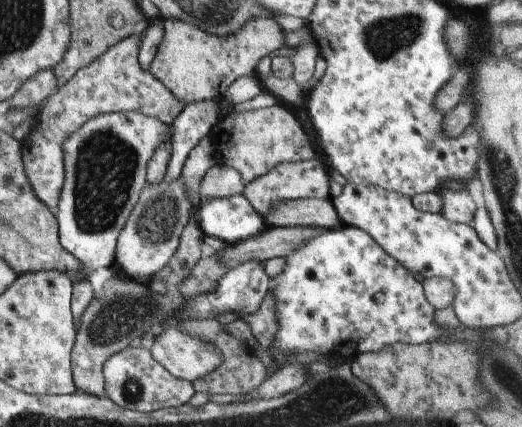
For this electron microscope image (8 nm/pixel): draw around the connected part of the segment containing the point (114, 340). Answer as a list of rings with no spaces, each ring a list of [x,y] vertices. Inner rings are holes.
[[[120,270],[113,272],[113,276],[103,284],[103,289],[104,296],[93,298],[81,316],[70,361],[76,386],[93,396],[104,395],[105,362],[113,354],[129,347],[134,338],[163,329],[163,322],[173,314],[179,316],[179,308],[185,302],[174,289],[168,288],[163,296],[159,296],[151,290],[149,282],[135,282]]]

